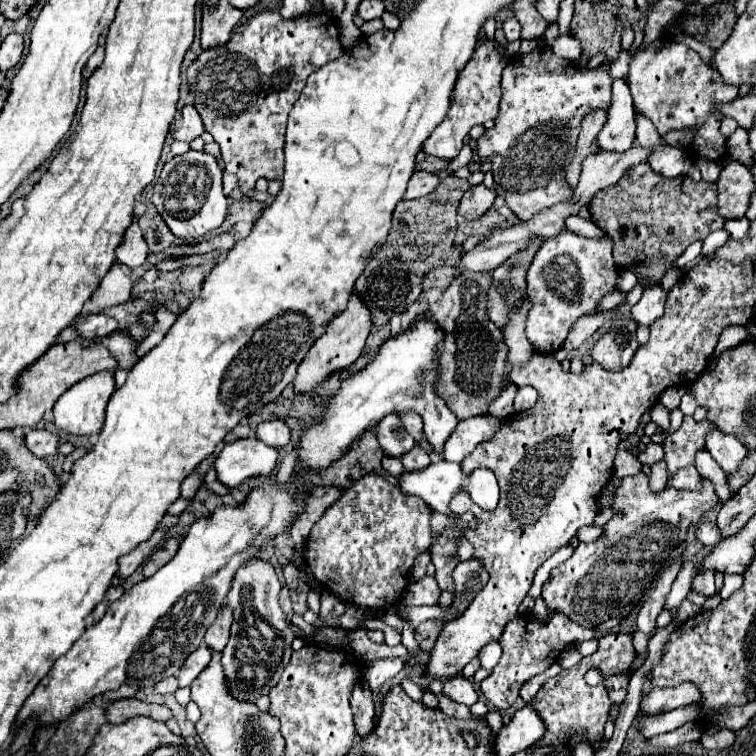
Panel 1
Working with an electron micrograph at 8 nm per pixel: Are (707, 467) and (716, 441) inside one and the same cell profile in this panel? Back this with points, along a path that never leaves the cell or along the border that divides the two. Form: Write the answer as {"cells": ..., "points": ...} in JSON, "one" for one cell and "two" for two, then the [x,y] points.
{"cells":"two","points":[[705,448],[710,452],[710,455],[712,455],[712,457],[716,460],[716,463],[718,463],[718,465],[722,467],[722,469],[727,474]]}

